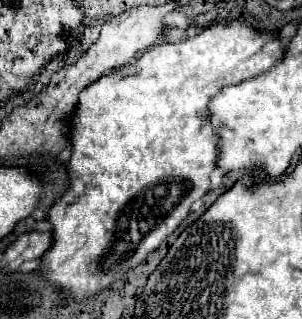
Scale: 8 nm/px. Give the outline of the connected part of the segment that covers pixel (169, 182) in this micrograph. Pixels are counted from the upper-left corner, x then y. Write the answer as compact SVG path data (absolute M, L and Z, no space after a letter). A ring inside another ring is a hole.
M235 18L229 24L209 26L193 38L153 46L135 64L109 72L83 90L77 112L71 116L73 154L67 164L71 186L49 210L53 246L43 256L41 274L73 298L83 300L157 250L189 214L191 204L203 198L211 186L209 176L219 158L219 134L211 124L209 100L223 86L267 72L283 60L285 50L277 32L257 30Z

